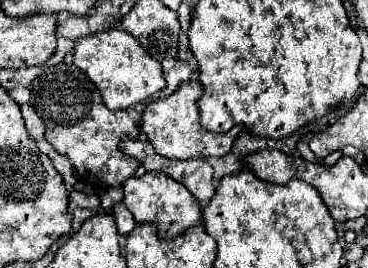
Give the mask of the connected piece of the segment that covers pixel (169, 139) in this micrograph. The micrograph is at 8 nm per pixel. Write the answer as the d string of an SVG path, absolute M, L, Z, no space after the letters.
M185 82L171 96L159 98L159 100L151 102L143 110L141 132L153 144L157 154L161 154L165 158L191 160L191 158L199 158L199 156L203 156L203 158L207 158L207 156L225 156L231 150L235 138L241 132L241 126L235 126L235 128L231 128L229 132L223 132L223 134L205 130L199 124L199 114L197 114L197 98L201 94L203 94L203 86L201 84Z

